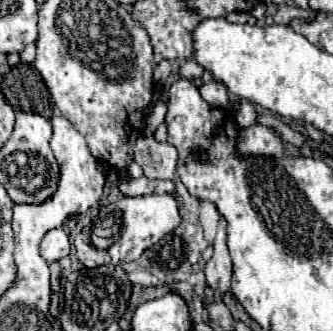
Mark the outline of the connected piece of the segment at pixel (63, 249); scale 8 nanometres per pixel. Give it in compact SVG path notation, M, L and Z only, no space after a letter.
M51 229L41 241L41 255L47 263L59 261L69 255L69 239L63 229Z

